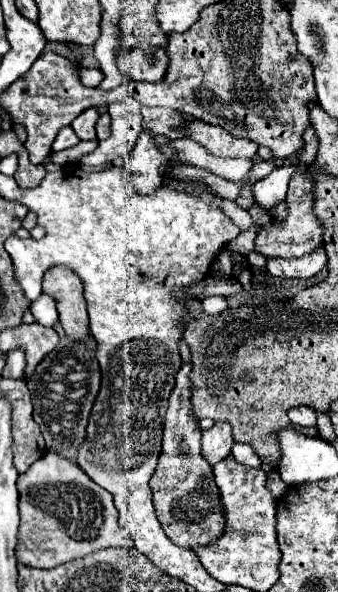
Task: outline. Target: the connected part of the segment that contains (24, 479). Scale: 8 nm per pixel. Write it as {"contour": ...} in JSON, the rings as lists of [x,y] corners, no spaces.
{"contour":[[[56,453],[44,455],[26,473],[18,475],[18,493],[20,493],[20,529],[18,529],[18,547],[16,559],[24,565],[42,565],[42,569],[50,569],[62,563],[68,563],[78,557],[86,557],[94,551],[108,547],[134,547],[132,537],[118,523],[118,511],[114,507],[112,495],[98,487],[84,471],[76,471],[76,465]]]}

